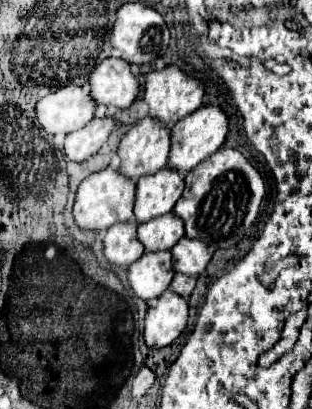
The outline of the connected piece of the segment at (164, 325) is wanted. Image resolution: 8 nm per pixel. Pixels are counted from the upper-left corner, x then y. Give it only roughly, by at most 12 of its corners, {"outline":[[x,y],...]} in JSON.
{"outline":[[169,289],[147,309],[149,349],[187,327],[187,301]]}

